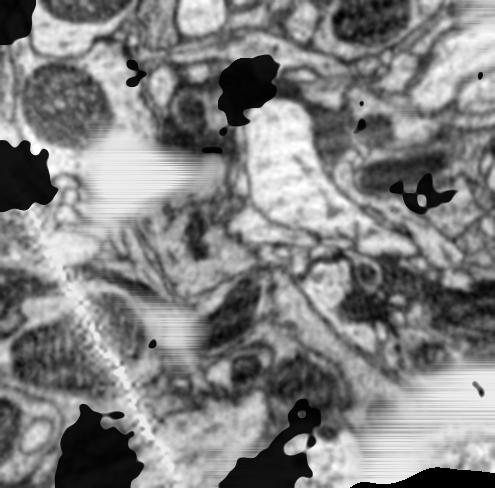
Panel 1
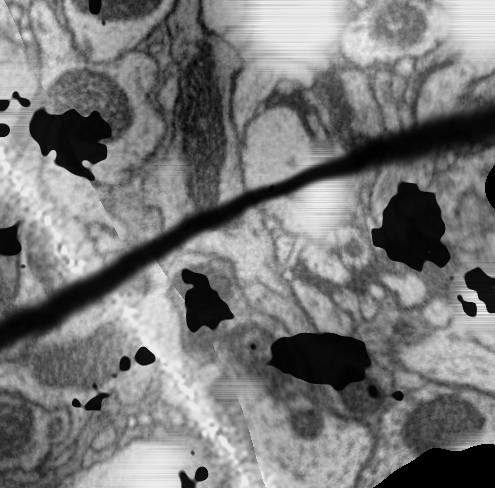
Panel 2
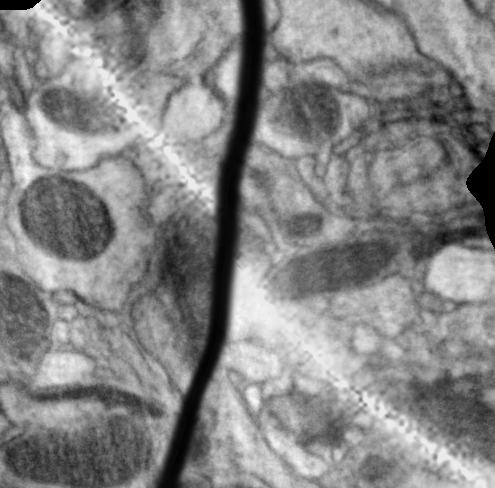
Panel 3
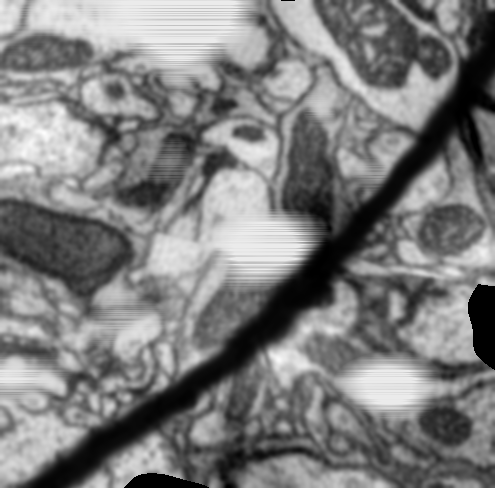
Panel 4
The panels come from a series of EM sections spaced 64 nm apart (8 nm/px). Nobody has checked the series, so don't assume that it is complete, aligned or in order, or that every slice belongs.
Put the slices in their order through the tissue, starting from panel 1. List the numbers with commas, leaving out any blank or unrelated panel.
1, 3, 2, 4

